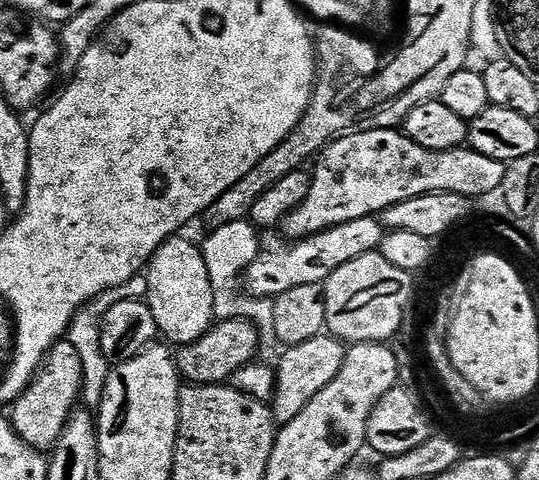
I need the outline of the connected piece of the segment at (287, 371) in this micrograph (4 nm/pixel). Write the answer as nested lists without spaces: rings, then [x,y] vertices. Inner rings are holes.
[[[321,334],[304,344],[285,347],[281,351],[274,371],[274,397],[272,411],[275,423],[285,424],[300,416],[316,392],[323,391],[336,378],[346,359],[345,345],[330,334]]]

